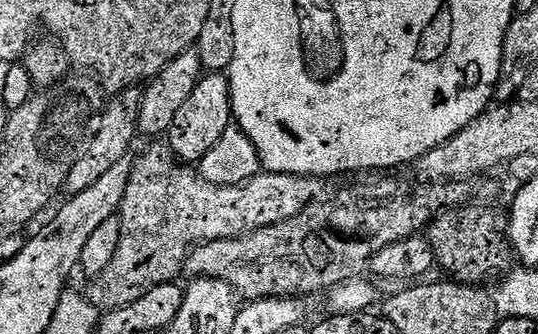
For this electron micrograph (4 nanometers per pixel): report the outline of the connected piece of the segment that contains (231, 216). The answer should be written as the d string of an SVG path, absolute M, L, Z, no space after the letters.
M164 147L161 148L149 148L137 161L132 161L119 209L121 233L115 256L111 262L107 262L107 270L103 270L103 274L99 274L87 289L89 301L98 310L110 312L122 308L143 298L143 294L147 294L147 290L155 290L155 286L174 283L177 275L182 275L189 253L206 240L226 240L232 236L244 236L246 232L256 232L294 217L308 204L316 204L327 196L326 181L322 177L291 176L278 172L262 171L239 186L215 186L204 180L192 167L174 159Z

